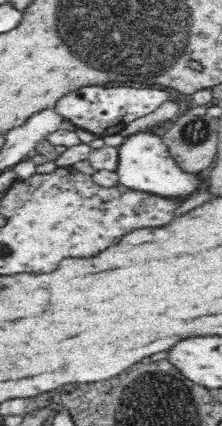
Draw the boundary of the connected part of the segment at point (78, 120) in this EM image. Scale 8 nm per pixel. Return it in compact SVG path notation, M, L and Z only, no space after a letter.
M84 86L61 97L55 105L56 112L64 119L72 122L78 128L89 131L96 136L116 135L130 121L144 117L158 109L170 95L163 90L117 86Z

